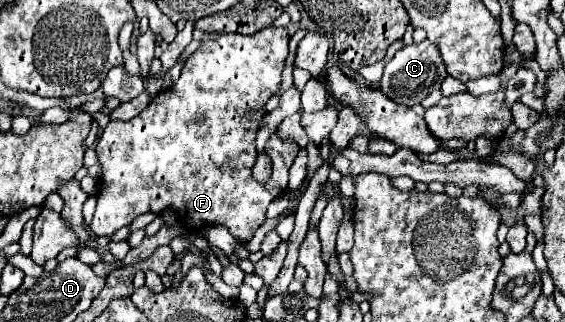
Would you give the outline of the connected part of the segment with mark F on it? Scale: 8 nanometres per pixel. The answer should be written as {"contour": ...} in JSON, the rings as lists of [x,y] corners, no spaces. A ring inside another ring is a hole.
{"contour":[[[266,27],[252,37],[232,33],[204,41],[200,49],[186,59],[182,75],[172,89],[166,89],[154,97],[150,105],[132,121],[110,121],[96,147],[104,175],[90,229],[96,235],[110,237],[142,213],[154,211],[160,215],[164,209],[174,209],[180,221],[190,229],[198,229],[202,225],[226,225],[232,237],[240,239],[240,243],[248,243],[254,231],[264,223],[270,201],[286,191],[288,169],[300,151],[296,143],[282,141],[274,133],[264,147],[272,161],[268,185],[258,183],[252,177],[252,167],[258,157],[254,147],[256,131],[264,119],[264,103],[280,89],[280,73],[288,57],[288,39],[290,35],[286,27]]]}

